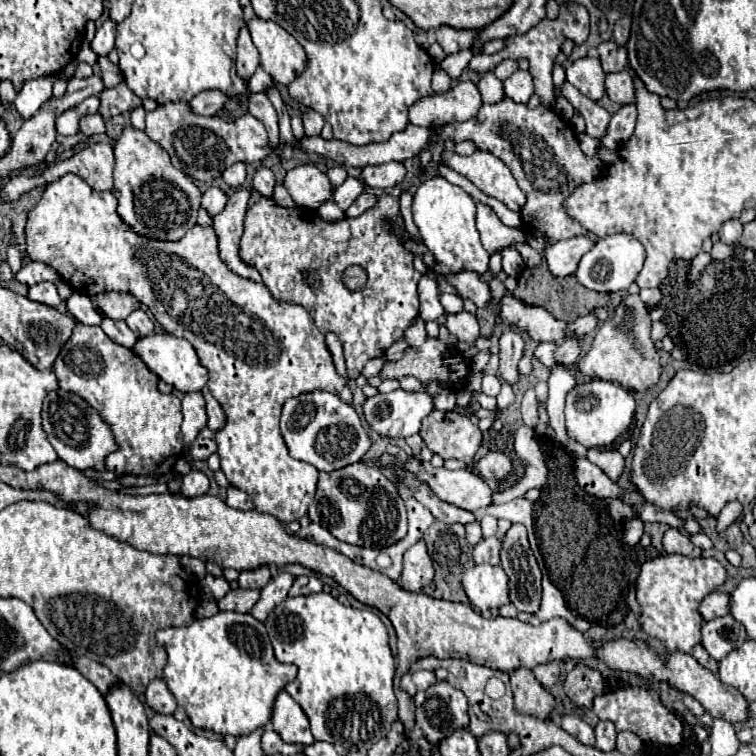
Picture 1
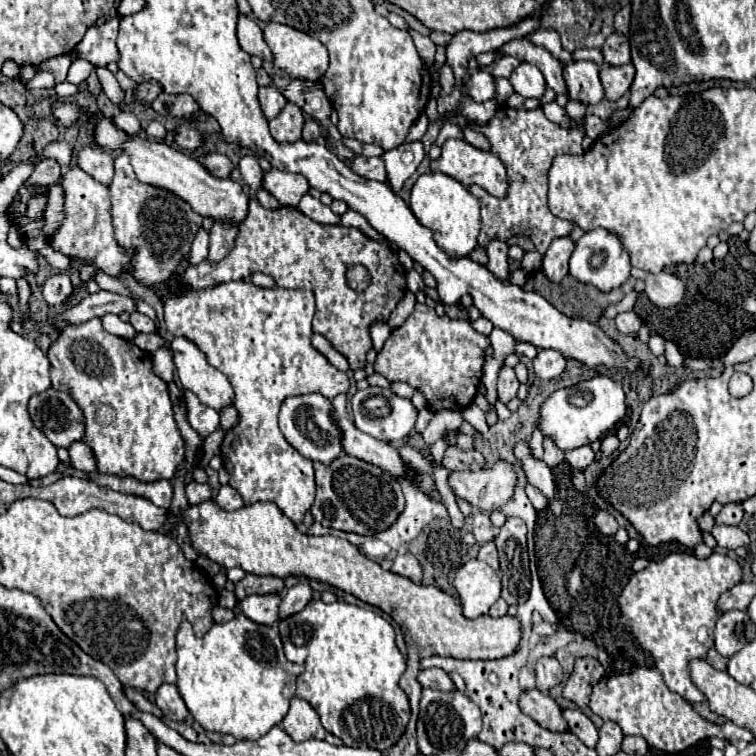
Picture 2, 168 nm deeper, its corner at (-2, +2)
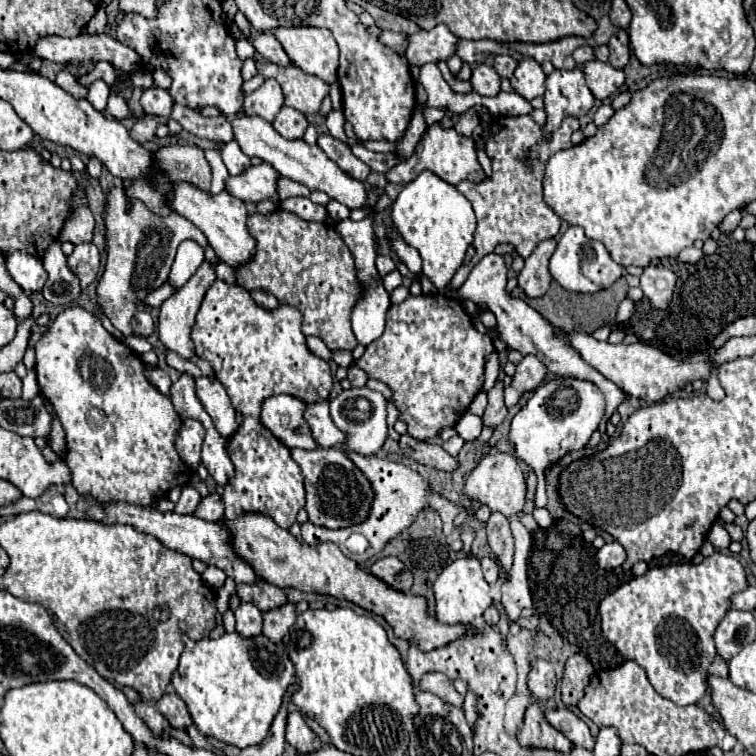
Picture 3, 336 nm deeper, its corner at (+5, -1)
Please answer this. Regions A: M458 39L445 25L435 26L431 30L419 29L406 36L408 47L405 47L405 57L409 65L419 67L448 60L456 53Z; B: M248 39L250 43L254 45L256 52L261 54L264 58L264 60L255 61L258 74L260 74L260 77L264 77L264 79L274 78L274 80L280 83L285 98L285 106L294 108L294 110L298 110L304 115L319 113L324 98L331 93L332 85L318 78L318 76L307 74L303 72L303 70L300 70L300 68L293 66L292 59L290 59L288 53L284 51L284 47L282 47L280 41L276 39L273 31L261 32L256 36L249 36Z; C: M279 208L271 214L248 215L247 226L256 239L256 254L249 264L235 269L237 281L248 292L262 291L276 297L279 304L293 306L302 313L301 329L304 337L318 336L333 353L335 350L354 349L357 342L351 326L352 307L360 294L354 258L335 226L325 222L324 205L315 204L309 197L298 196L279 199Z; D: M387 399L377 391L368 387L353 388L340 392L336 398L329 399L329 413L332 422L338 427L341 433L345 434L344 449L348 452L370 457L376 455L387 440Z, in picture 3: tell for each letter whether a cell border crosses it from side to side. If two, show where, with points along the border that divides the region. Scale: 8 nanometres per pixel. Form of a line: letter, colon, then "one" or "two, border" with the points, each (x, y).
A: one
B: two, border (264, 60), (269, 60), (282, 66), (292, 65)
C: two, border (279, 208), (296, 213), (304, 219), (324, 222)
D: one

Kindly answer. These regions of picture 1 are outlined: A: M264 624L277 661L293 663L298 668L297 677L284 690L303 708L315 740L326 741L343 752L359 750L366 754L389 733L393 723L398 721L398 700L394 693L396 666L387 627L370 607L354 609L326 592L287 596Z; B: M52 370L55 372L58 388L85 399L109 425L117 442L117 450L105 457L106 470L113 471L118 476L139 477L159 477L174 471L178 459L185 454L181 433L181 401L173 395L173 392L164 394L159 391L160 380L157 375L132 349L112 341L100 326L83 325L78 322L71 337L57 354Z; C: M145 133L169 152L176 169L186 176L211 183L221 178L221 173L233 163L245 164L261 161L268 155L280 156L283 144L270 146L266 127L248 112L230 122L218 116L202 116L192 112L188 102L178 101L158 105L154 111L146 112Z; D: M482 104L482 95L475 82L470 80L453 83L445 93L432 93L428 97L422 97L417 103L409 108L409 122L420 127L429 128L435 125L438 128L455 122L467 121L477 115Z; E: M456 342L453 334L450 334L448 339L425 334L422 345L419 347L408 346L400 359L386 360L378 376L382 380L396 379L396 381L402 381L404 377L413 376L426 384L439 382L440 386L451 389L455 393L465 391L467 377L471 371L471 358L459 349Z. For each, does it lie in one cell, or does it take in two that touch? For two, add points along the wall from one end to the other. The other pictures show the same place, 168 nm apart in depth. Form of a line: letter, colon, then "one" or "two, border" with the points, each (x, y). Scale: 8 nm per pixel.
A: one
B: one
C: one
D: one
E: one

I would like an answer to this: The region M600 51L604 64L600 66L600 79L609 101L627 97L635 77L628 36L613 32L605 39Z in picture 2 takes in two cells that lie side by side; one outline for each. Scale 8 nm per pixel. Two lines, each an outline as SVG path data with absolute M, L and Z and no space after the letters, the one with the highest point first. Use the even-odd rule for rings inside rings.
M613 32L605 39L600 51L603 54L604 64L620 67L632 62L630 55L630 42L628 36Z
M633 62L620 67L603 64L600 66L600 79L609 101L622 100L627 97L635 77Z

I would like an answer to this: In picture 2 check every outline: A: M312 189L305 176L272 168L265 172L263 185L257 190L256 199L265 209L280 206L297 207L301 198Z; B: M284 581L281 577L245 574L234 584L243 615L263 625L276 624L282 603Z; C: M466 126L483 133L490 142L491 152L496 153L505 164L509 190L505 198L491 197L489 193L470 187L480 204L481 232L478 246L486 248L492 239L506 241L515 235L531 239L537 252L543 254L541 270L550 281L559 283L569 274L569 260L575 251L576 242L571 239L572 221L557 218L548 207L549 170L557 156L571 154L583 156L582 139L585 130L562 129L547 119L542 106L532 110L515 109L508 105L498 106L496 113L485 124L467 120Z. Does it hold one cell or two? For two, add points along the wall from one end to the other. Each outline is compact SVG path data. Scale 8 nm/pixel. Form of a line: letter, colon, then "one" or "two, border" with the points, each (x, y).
A: two, border (262, 187), (266, 188), (280, 205)
B: two, border (281, 593), (276, 591), (265, 594), (249, 594), (240, 600)
C: two, border (569, 236), (558, 236), (555, 238), (544, 254)

